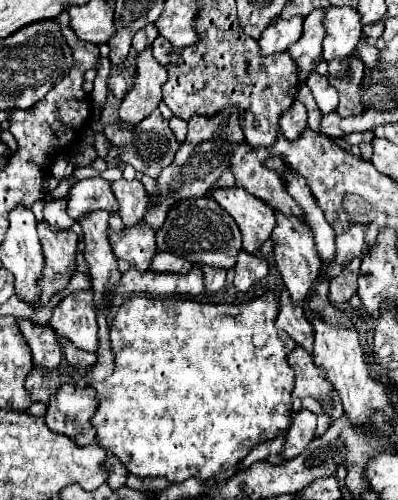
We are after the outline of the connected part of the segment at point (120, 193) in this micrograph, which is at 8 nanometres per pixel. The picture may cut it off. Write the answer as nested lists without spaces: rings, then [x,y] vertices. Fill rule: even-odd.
[[[113,181],[111,191],[119,201],[119,217],[123,219],[125,227],[133,227],[141,221],[141,215],[145,215],[145,207],[149,203],[149,197],[141,185],[141,181]]]

